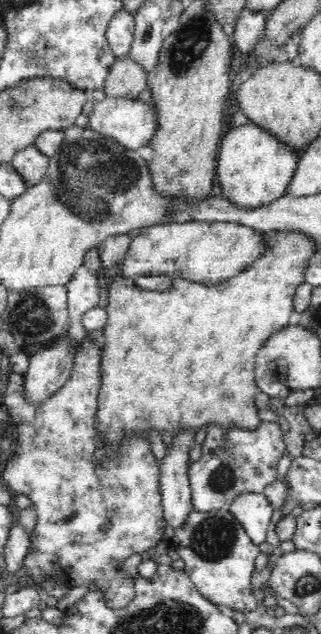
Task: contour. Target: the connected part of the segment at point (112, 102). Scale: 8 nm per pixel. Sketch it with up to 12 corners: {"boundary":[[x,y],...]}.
{"boundary":[[108,96],[89,128],[138,150],[160,128],[156,102]]}

